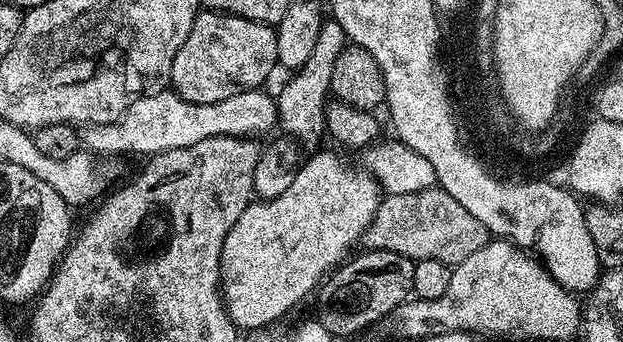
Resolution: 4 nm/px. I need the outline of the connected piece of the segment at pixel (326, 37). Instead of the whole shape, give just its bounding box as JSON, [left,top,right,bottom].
[276,17,347,148]

